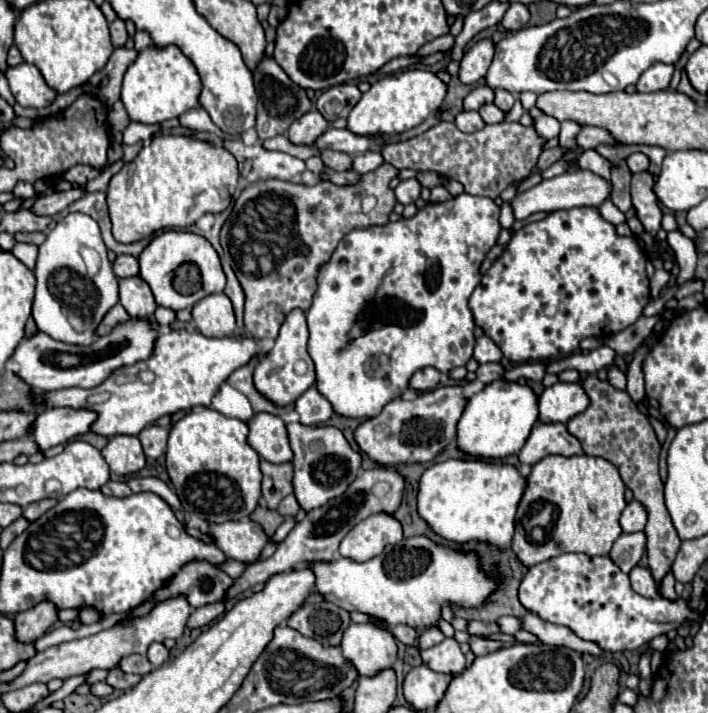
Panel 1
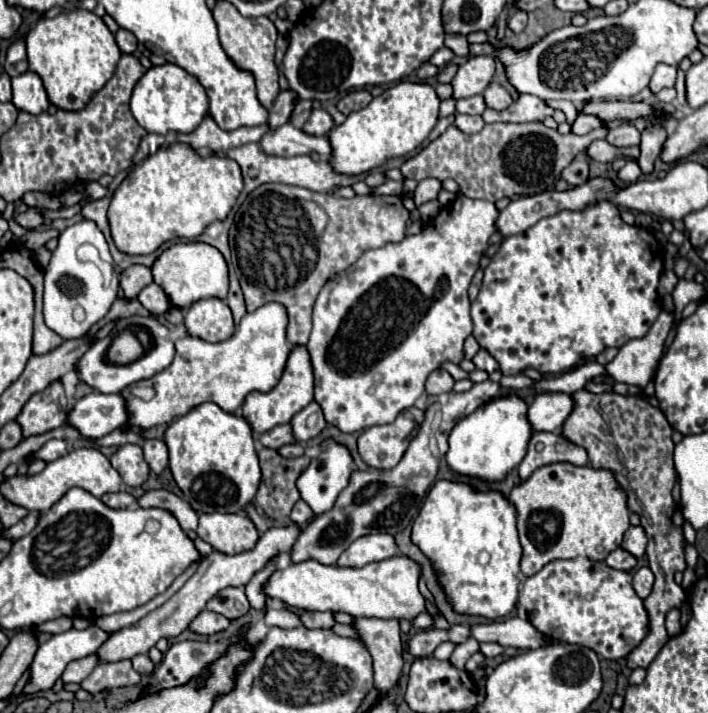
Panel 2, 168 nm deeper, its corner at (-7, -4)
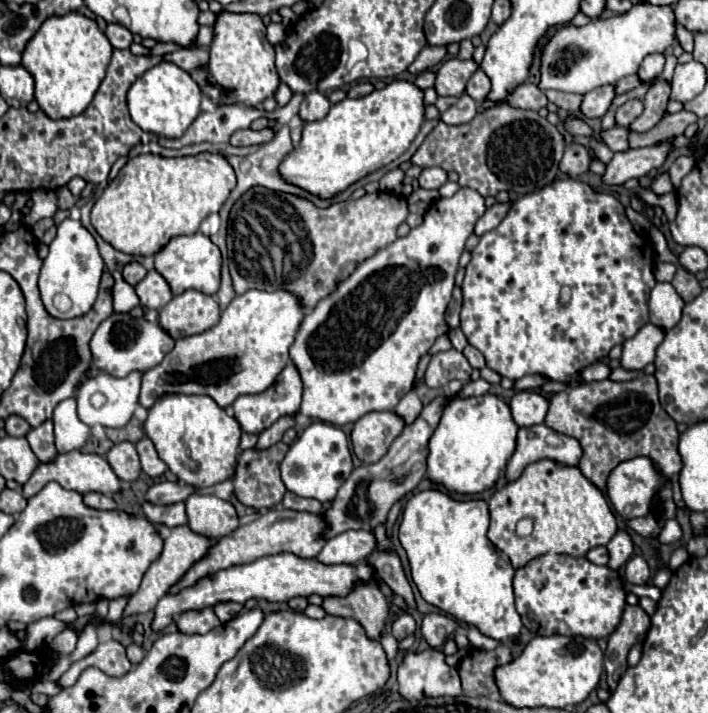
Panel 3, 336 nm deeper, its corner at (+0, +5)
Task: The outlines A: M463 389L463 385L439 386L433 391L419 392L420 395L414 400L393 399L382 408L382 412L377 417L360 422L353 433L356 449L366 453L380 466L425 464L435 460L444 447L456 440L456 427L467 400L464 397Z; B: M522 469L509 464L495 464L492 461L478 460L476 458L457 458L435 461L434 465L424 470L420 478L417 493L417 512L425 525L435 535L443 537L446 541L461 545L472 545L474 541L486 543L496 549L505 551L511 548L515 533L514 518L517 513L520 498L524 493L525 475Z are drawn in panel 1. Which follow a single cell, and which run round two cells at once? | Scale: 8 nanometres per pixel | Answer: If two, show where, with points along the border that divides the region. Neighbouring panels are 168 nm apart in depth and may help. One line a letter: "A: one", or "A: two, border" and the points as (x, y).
A: one
B: one

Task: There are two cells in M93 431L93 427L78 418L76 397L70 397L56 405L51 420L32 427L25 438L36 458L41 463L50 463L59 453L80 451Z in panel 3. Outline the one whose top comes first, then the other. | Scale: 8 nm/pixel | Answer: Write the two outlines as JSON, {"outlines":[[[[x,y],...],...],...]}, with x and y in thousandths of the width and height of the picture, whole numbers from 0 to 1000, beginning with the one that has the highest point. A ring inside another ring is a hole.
{"outlines":[[[[107,557],[93,558],[82,565],[75,575],[72,592],[78,628],[85,637],[113,633],[131,610],[133,600],[110,586]]],[[[72,589],[61,592],[56,597],[45,599],[35,612],[42,623],[42,630],[58,649],[71,649],[82,641],[78,628],[78,613],[75,609],[75,593]]]]}

